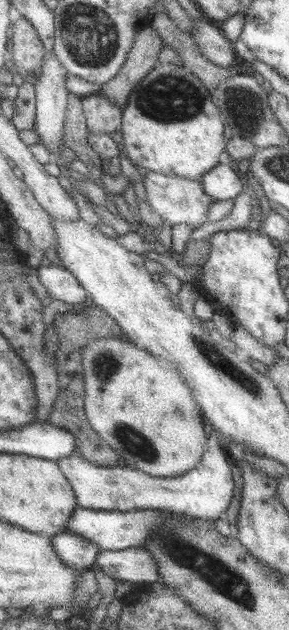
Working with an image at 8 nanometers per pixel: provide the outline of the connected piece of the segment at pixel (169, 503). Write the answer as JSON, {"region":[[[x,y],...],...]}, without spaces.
{"region":[[[217,431],[209,435],[208,451],[205,452],[201,462],[191,471],[183,476],[176,477],[158,477],[134,469],[129,466],[121,465],[100,465],[90,461],[82,456],[79,451],[73,456],[61,457],[58,461],[65,471],[65,474],[72,481],[76,488],[80,506],[85,508],[94,508],[95,510],[121,511],[129,512],[133,510],[165,510],[177,515],[187,515],[192,518],[203,520],[217,520],[223,517],[225,511],[231,506],[231,500],[235,496],[235,482],[231,475],[231,462],[229,462],[229,452],[224,444],[219,444],[221,438],[217,436]]]}

